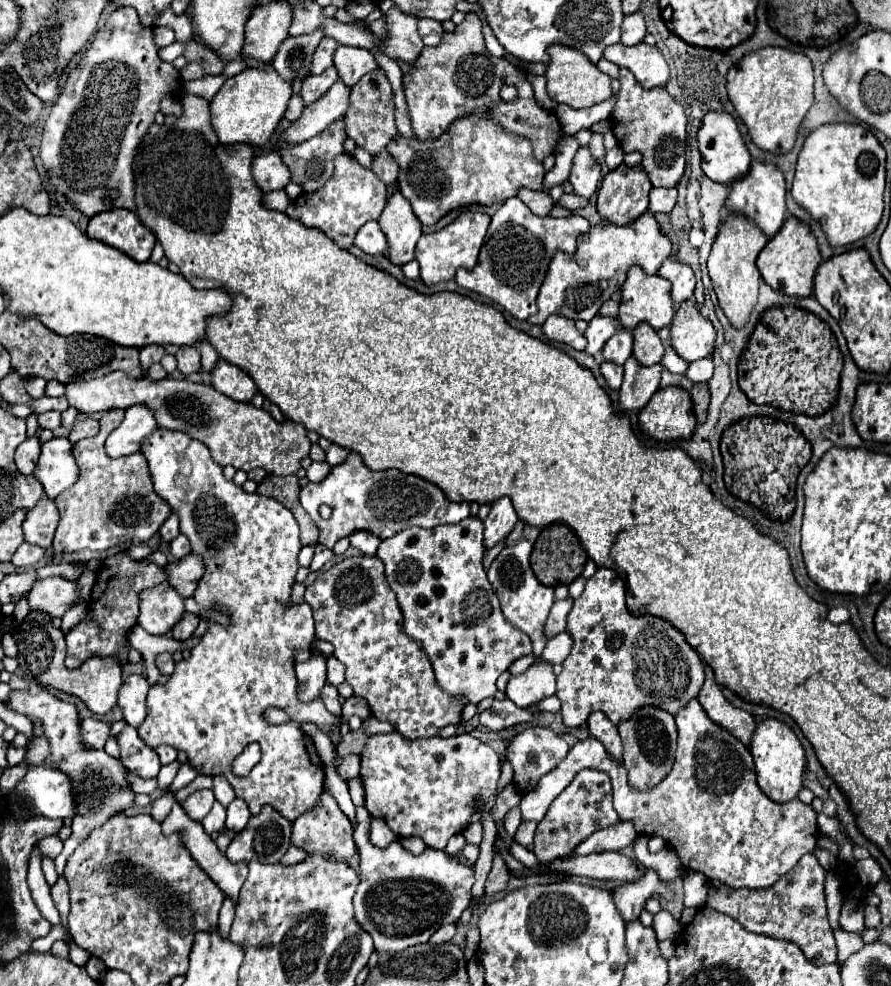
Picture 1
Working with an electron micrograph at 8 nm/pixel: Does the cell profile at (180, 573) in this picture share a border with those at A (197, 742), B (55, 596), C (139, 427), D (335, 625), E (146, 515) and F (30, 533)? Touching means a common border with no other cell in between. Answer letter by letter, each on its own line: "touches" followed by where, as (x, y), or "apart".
A: touches (204, 572)
B: apart
C: apart
D: apart
E: apart
F: apart

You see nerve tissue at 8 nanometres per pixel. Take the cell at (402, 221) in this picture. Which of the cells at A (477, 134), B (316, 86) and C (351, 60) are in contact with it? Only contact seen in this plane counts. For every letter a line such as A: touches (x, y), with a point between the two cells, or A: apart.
A: touches (410, 205)
B: apart
C: apart

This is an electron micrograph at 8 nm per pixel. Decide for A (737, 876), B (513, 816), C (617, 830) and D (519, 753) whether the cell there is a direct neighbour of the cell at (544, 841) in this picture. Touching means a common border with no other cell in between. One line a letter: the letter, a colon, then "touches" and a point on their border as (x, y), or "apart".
A: touches (571, 781)
B: apart
C: touches (593, 832)
D: apart

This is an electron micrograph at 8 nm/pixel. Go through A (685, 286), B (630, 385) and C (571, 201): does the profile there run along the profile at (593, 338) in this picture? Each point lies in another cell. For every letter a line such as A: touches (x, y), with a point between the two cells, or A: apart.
A: apart
B: apart
C: apart

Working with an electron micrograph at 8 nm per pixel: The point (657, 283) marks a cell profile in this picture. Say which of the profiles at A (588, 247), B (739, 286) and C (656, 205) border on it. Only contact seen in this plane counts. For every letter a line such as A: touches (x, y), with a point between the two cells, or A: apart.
A: touches (641, 268)
B: apart
C: apart

